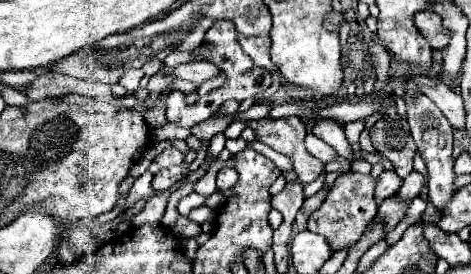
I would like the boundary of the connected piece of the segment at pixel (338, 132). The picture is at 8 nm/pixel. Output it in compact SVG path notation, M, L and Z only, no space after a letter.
M328 119L320 121L320 123L316 123L316 127L312 129L312 133L316 137L320 137L322 141L326 141L328 145L332 145L338 151L338 155L342 155L342 157L346 157L350 161L358 159L358 153L350 147L350 143L348 143L348 139L344 135L344 129L338 123L328 121Z

